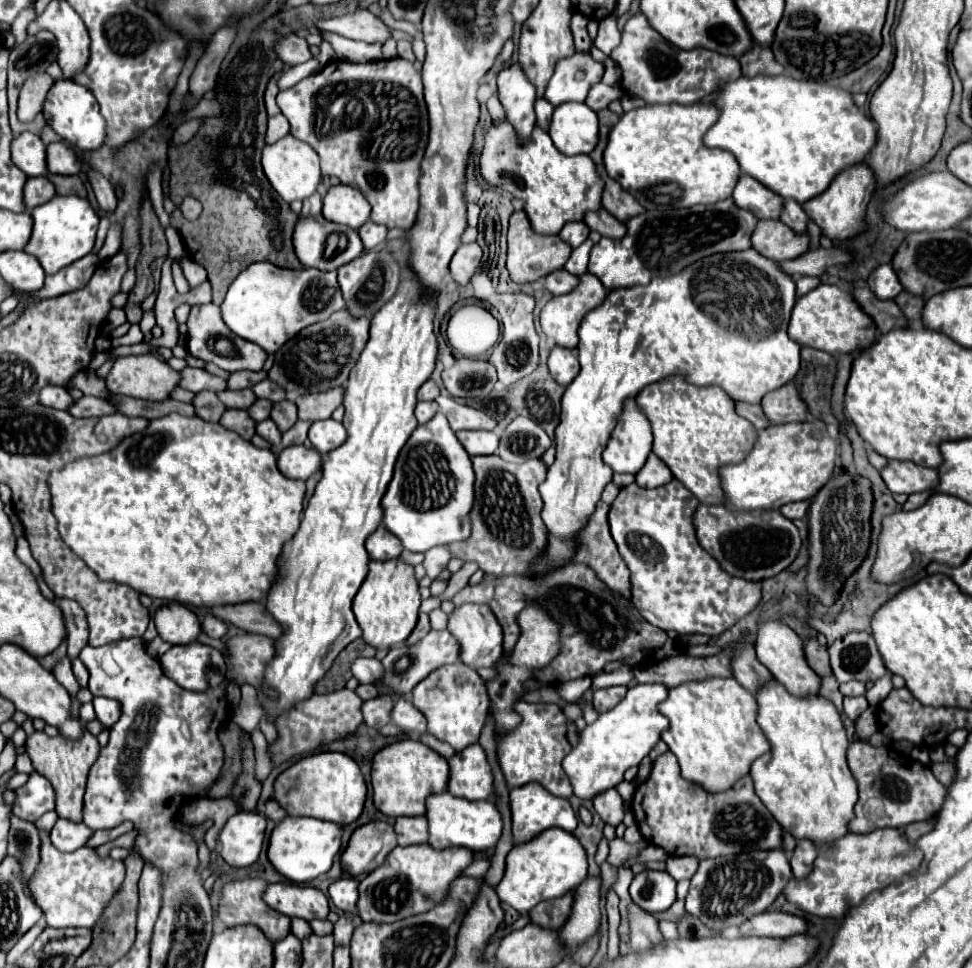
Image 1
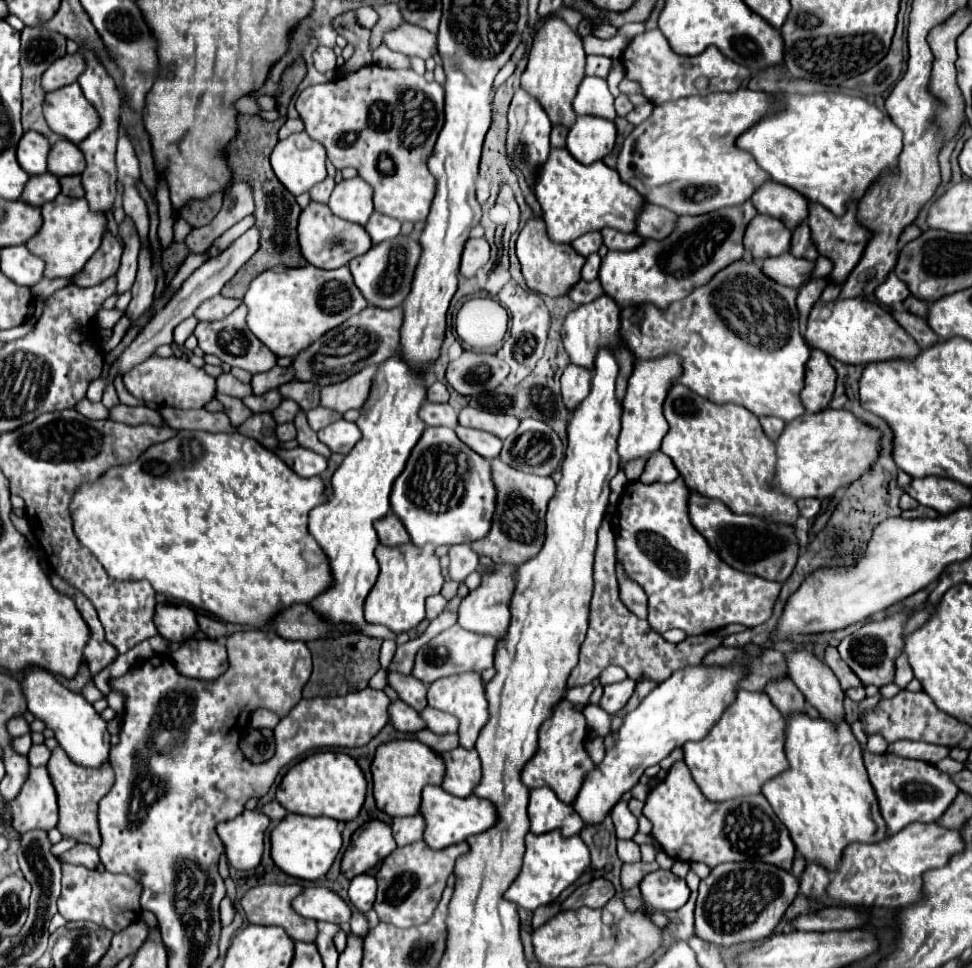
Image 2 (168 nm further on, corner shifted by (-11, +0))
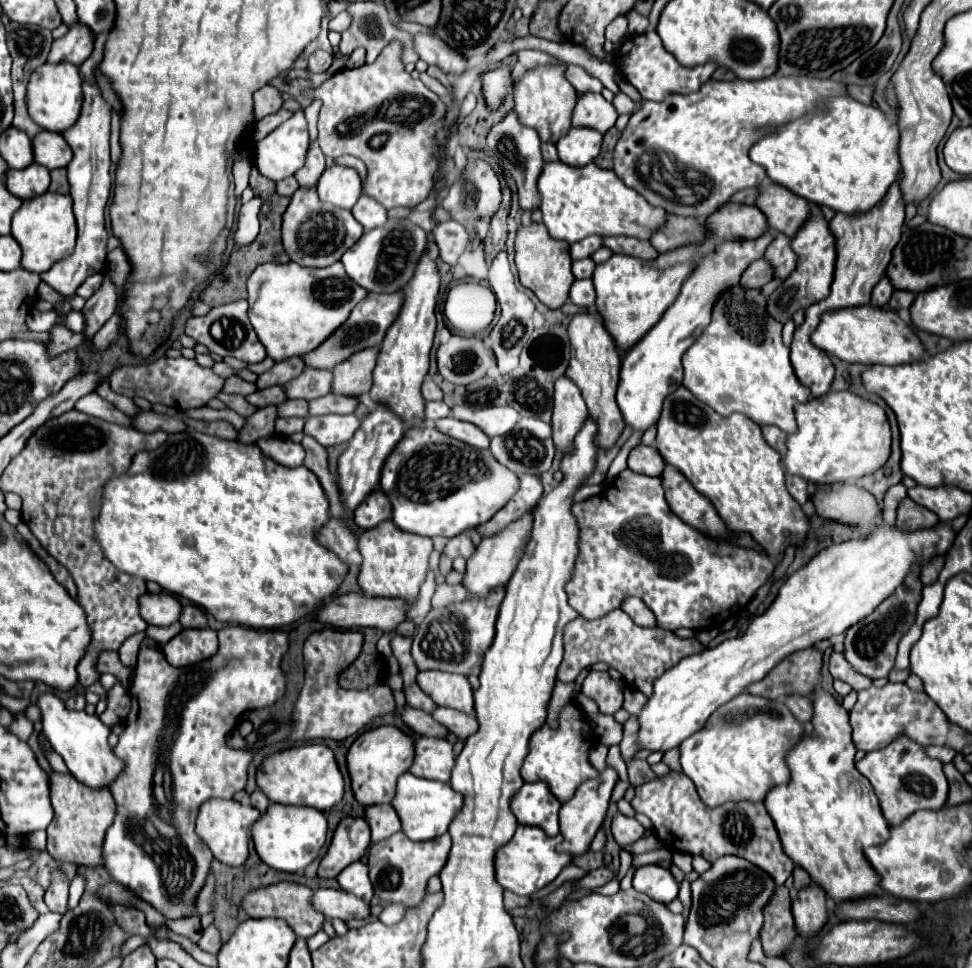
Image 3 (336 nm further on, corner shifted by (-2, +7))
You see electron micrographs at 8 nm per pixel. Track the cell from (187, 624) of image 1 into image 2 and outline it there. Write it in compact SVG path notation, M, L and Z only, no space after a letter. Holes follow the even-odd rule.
M171 603L157 605L155 625L157 625L159 635L163 635L167 641L175 641L175 643L183 643L193 633L199 631L195 611L187 605L171 605Z

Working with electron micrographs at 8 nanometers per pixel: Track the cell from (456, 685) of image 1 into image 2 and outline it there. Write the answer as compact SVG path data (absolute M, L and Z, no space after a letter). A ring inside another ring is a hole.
M459 673L451 677L441 677L439 681L431 683L427 689L427 703L439 711L445 711L459 719L459 743L465 749L473 749L479 737L479 731L489 721L489 703L485 699L485 687L479 673Z

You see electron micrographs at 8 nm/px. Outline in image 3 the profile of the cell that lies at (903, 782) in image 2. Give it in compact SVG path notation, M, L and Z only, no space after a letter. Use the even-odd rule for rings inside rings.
M898 736L886 748L866 754L860 762L856 762L856 768L870 780L880 800L882 814L890 826L902 824L916 810L938 810L946 804L948 780L942 772L942 762L930 758L926 750L914 740L908 740L908 736Z

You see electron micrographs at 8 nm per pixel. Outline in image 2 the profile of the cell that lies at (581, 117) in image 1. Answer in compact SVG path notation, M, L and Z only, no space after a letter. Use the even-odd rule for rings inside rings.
M577 115L567 135L567 151L583 165L591 165L593 161L603 159L613 149L613 145L613 121L595 115Z

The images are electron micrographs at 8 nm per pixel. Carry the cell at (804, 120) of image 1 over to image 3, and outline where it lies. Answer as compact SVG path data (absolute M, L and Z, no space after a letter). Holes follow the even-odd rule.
M848 96L830 98L822 106L828 112L810 114L764 136L752 146L750 158L766 168L774 184L788 188L812 204L824 204L836 212L866 212L898 178L898 124L882 110Z

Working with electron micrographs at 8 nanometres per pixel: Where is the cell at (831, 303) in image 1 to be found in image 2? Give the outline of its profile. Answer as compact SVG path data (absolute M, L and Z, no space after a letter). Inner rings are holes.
M859 297L835 299L829 303L819 299L809 313L807 331L803 337L811 347L851 365L865 365L895 357L915 357L919 353L917 343L905 333L905 329L891 317L887 309Z

